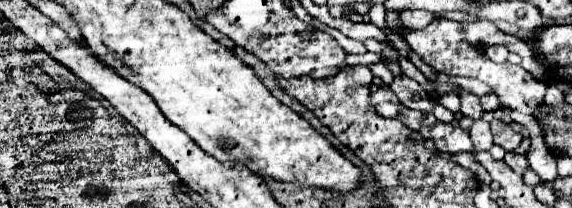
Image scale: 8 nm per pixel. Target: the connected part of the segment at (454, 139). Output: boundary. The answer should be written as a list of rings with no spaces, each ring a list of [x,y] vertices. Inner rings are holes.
[[[437,121],[437,125],[433,129],[419,129],[419,133],[423,139],[433,139],[435,147],[441,153],[459,153],[459,151],[471,151],[473,149],[469,131],[459,129],[451,123]]]

